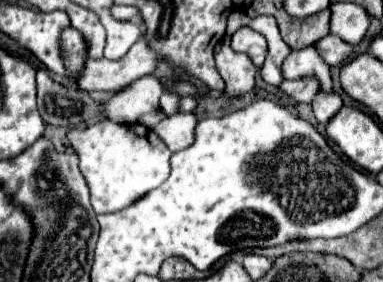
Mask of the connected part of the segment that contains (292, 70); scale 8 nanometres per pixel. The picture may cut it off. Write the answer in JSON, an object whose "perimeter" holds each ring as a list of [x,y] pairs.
{"perimeter":[[[306,47],[302,51],[292,51],[290,57],[284,61],[284,79],[302,79],[302,77],[316,77],[320,83],[324,83],[324,93],[332,91],[330,81],[330,67],[324,63],[324,59],[318,55],[314,47]]]}

